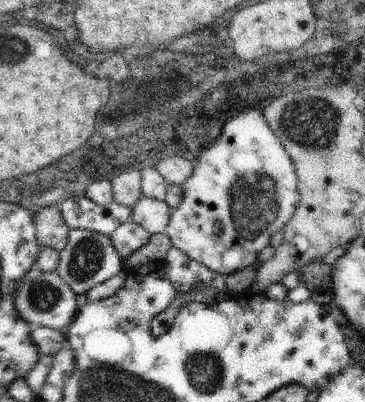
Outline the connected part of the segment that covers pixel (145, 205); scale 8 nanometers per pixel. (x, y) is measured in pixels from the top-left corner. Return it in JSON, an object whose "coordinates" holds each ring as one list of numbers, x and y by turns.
{"coordinates":[[141,196,139,202,135,202,129,220,143,226,151,236,157,236,157,234,163,234,165,226,169,224,171,212,173,208,169,208,165,200,161,202,161,200]]}

